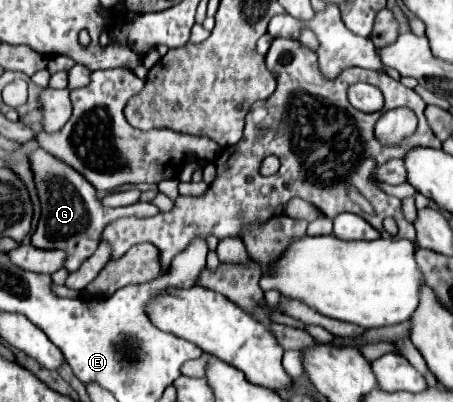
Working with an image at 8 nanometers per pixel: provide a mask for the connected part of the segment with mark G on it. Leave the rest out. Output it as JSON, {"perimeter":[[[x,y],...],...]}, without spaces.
{"perimeter":[[[42,147],[32,151],[28,155],[28,161],[30,161],[32,175],[34,175],[36,191],[40,195],[38,199],[40,199],[40,209],[42,209],[38,227],[32,233],[30,243],[34,247],[44,247],[44,249],[62,249],[66,253],[64,269],[68,273],[78,271],[80,265],[96,251],[100,243],[100,233],[106,227],[106,223],[120,219],[120,217],[132,217],[132,215],[152,217],[158,213],[158,207],[154,203],[142,203],[142,201],[128,205],[128,207],[118,207],[118,209],[102,207],[100,199],[96,197],[96,189],[84,179],[84,175],[80,175],[70,165],[64,165],[64,161],[56,159]]]}

